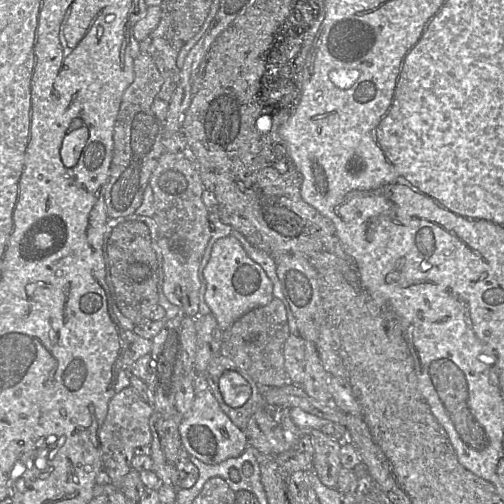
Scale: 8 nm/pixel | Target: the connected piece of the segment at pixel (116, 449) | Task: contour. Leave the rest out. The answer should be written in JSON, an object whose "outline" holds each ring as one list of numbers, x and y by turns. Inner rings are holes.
{"outline":[[131,386,116,393,108,403,108,412,99,429,98,440,101,449,102,469,109,475,111,484,118,488,123,478,132,470,131,462,135,456,135,450,151,444,152,435,149,420,152,413,152,406,143,401]]}

